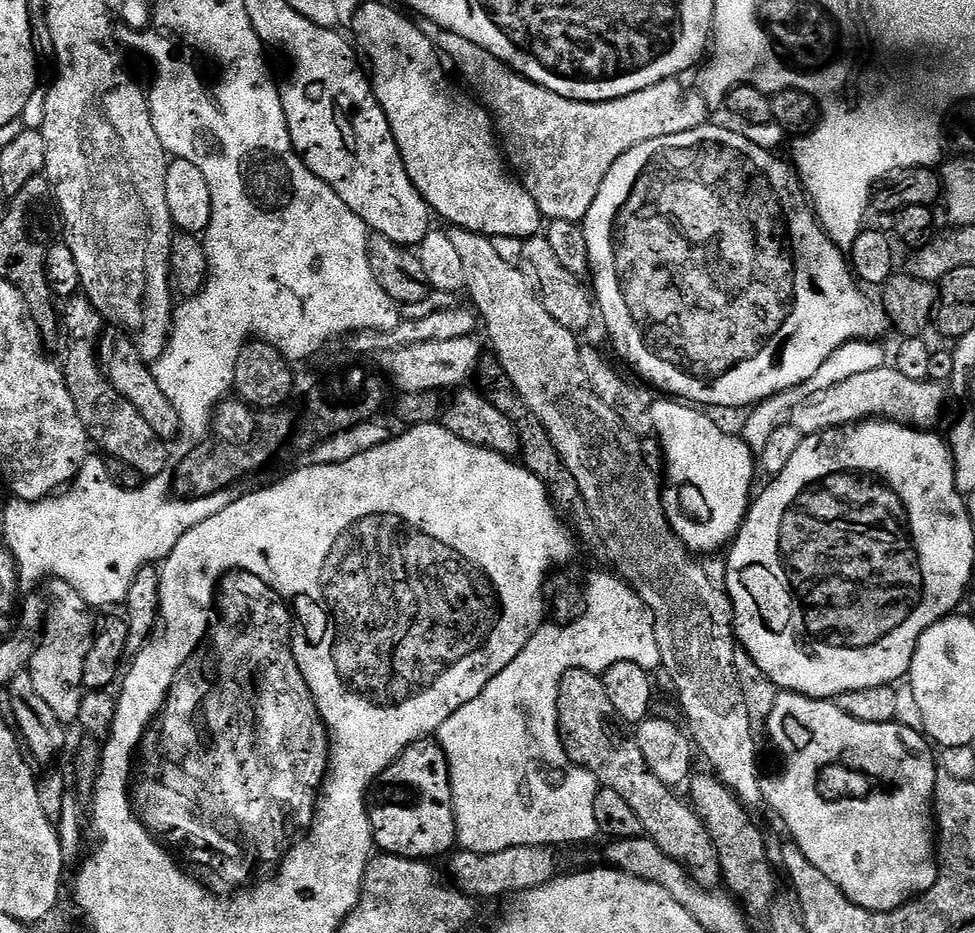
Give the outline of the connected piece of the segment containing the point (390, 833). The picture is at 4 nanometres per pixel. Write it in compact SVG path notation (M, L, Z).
M435 739L414 742L380 773L370 789L368 821L372 823L375 847L390 856L427 861L443 852L451 853L457 847L456 811L452 805L448 759Z

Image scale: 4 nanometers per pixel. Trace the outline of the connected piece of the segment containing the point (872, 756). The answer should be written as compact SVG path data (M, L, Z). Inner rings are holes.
M781 691L772 704L768 727L767 739L772 739L774 747L780 751L784 759L784 773L780 777L772 776L763 781L762 796L774 811L780 815L782 823L788 827L791 843L798 845L801 854L807 858L809 864L816 867L819 875L825 876L842 894L853 900L858 906L862 906L871 912L892 912L896 908L908 903L909 900L923 896L934 886L940 869L936 854L936 840L934 839L934 797L936 794L936 782L938 779L938 760L932 757L928 748L911 748L908 740L918 736L917 729L907 728L904 724L875 724L874 722L858 722L858 718L850 718L834 702L827 700L813 700L810 696L801 696L799 692Z

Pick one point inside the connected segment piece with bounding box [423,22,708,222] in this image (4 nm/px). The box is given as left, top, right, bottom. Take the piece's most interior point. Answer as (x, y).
(560, 149)

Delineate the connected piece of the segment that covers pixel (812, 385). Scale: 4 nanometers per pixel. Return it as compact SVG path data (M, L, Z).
M861 339L843 344L843 346L836 350L834 354L818 368L818 372L814 374L812 378L796 387L788 388L784 392L771 396L769 399L760 401L759 404L755 405L747 413L747 416L749 416L744 424L744 432L742 431L742 438L747 442L753 453L759 454L764 452L774 431L791 423L794 410L797 409L799 405L810 400L811 397L816 396L818 393L825 392L825 390L836 386L839 382L846 381L848 378L854 378L857 374L863 374L865 371L885 367L888 362L888 360L886 360L886 354L882 349L876 347L880 346L877 346L871 341L863 341Z

